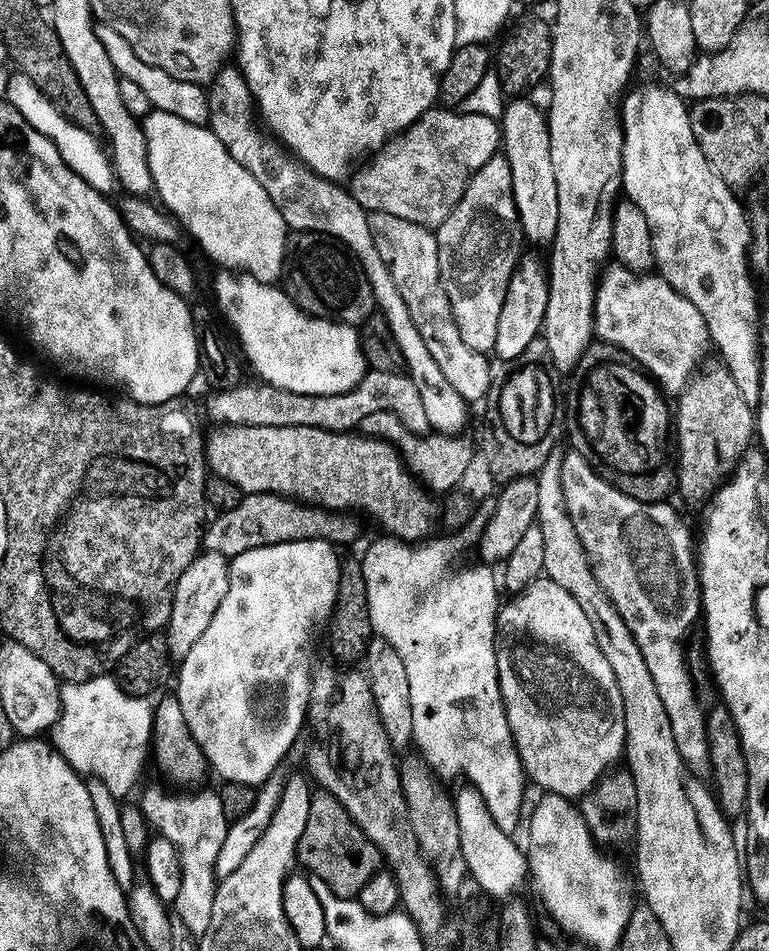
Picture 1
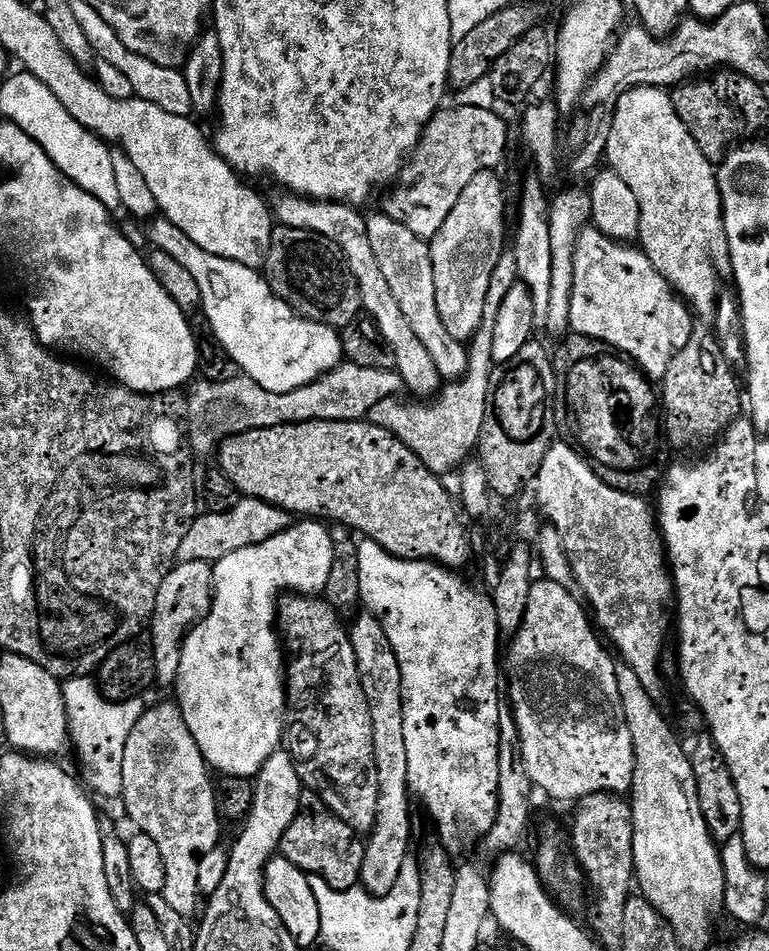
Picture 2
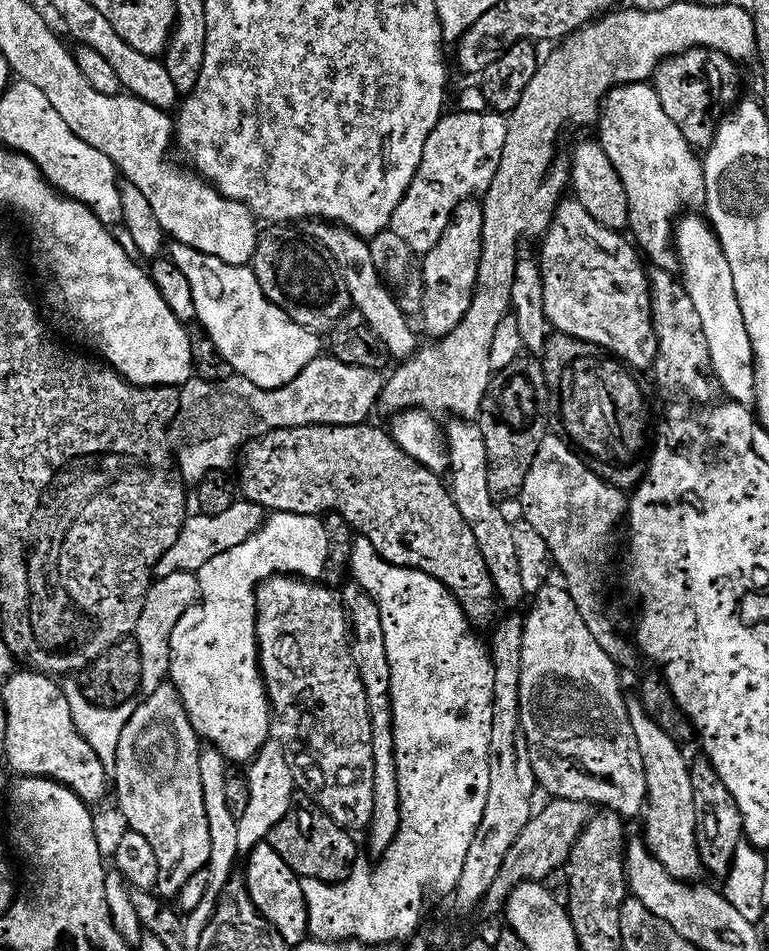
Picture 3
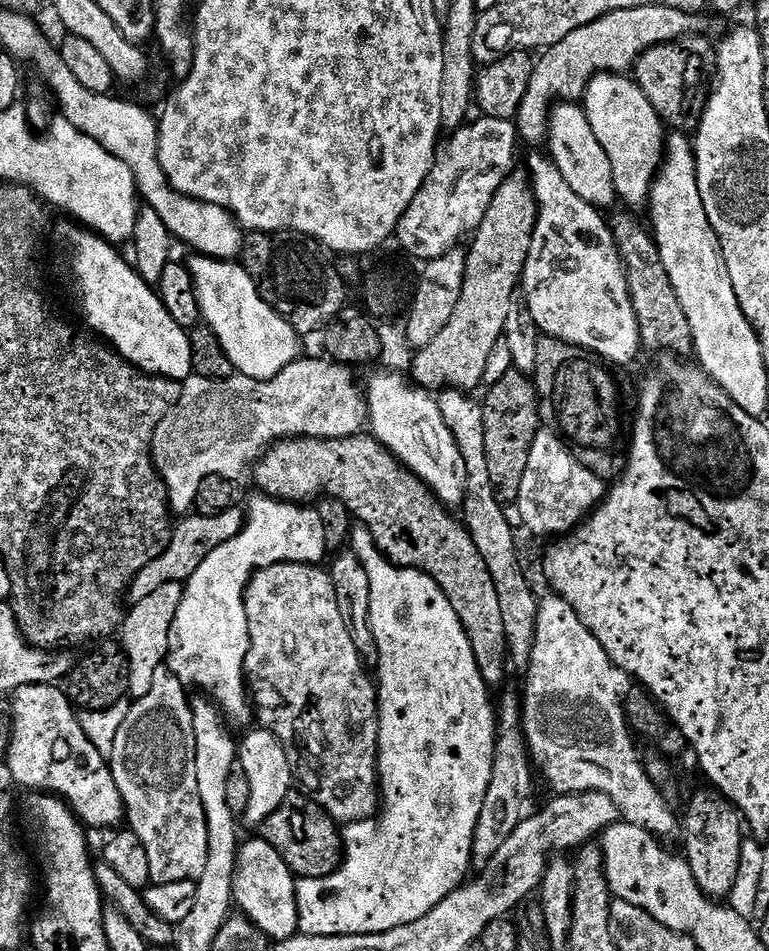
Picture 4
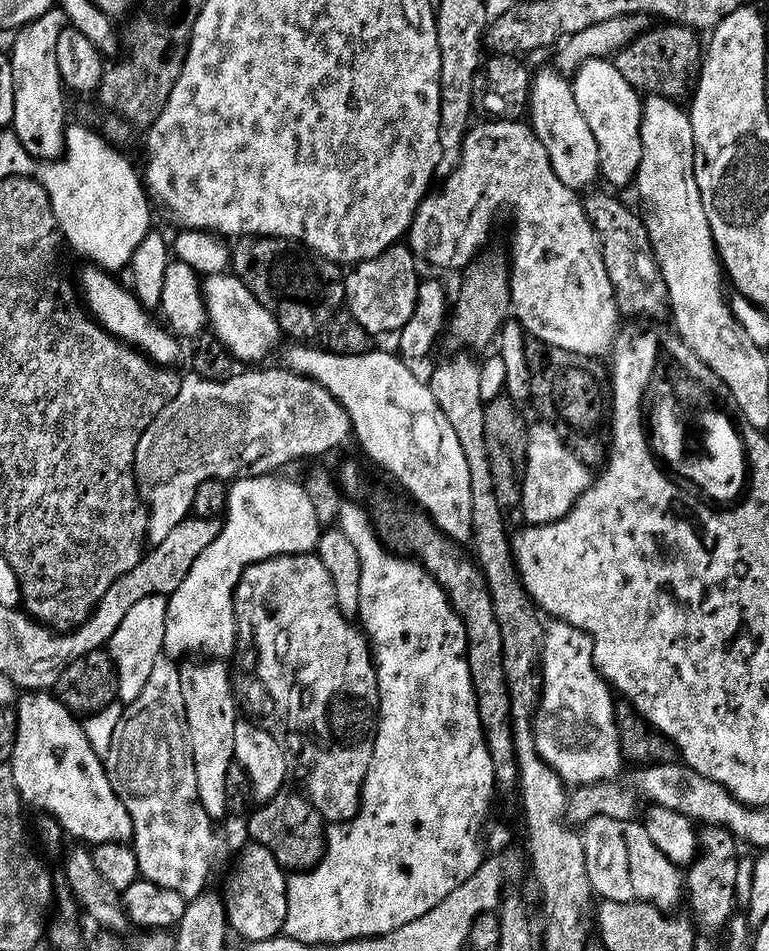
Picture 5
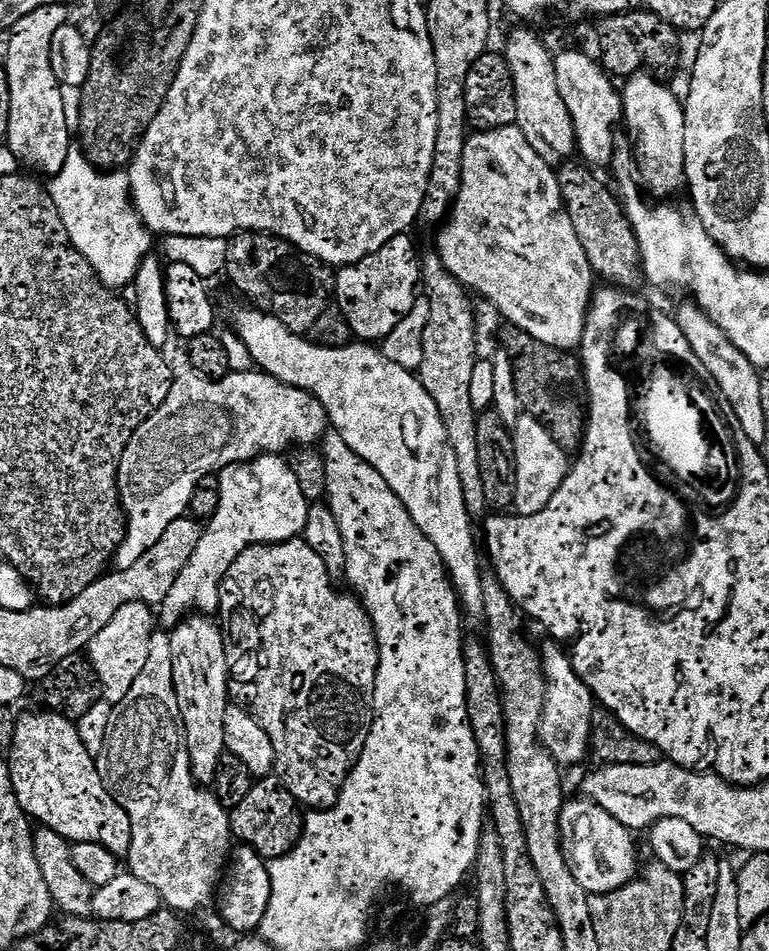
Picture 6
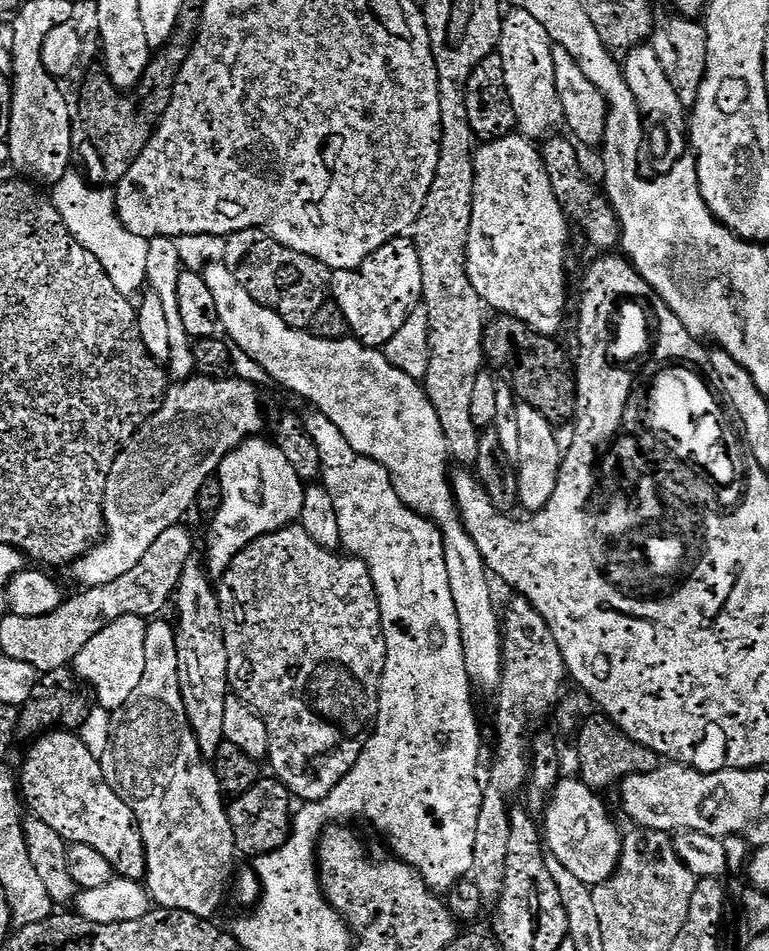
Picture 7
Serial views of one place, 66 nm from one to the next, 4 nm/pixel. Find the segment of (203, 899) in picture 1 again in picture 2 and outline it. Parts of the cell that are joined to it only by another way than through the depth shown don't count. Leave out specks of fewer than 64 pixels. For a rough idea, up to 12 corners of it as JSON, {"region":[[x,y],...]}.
{"region":[[179,704],[145,710],[126,742],[122,803],[154,838],[164,898],[202,904],[221,843],[213,773]]}

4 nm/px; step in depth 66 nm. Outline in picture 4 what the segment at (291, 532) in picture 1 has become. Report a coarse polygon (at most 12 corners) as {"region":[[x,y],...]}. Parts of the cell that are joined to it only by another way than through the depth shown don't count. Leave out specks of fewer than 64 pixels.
{"region":[[246,512],[188,514],[132,579],[133,601],[184,584],[244,528]]}

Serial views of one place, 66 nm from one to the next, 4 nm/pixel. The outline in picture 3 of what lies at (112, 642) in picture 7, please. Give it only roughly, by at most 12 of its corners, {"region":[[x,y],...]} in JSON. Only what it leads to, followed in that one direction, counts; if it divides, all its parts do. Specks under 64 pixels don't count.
{"region":[[194,572],[152,585],[134,638],[141,689],[150,694],[172,671],[170,638],[200,599]]}

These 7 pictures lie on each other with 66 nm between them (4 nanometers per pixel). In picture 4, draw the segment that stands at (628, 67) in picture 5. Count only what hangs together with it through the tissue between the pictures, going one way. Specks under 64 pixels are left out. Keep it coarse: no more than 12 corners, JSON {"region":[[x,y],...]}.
{"region":[[704,34],[646,50],[634,79],[668,122],[695,125],[716,48]]}

